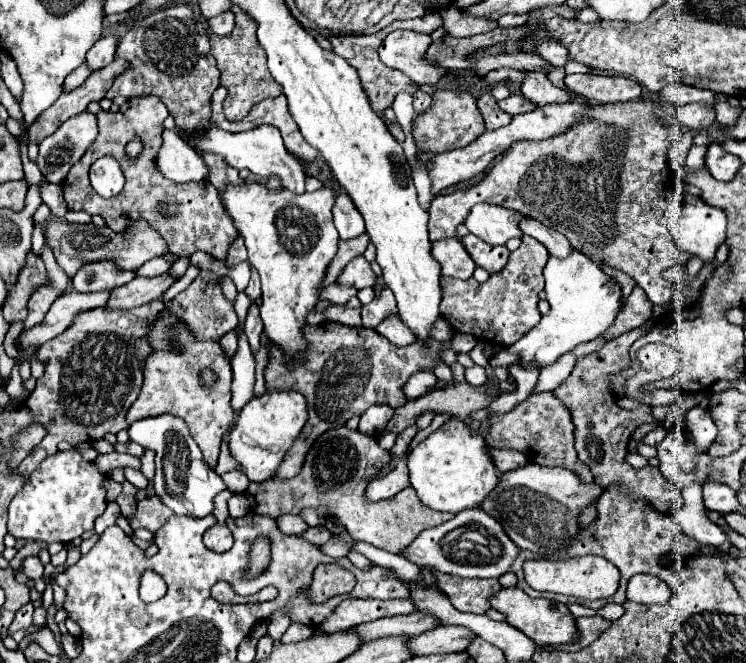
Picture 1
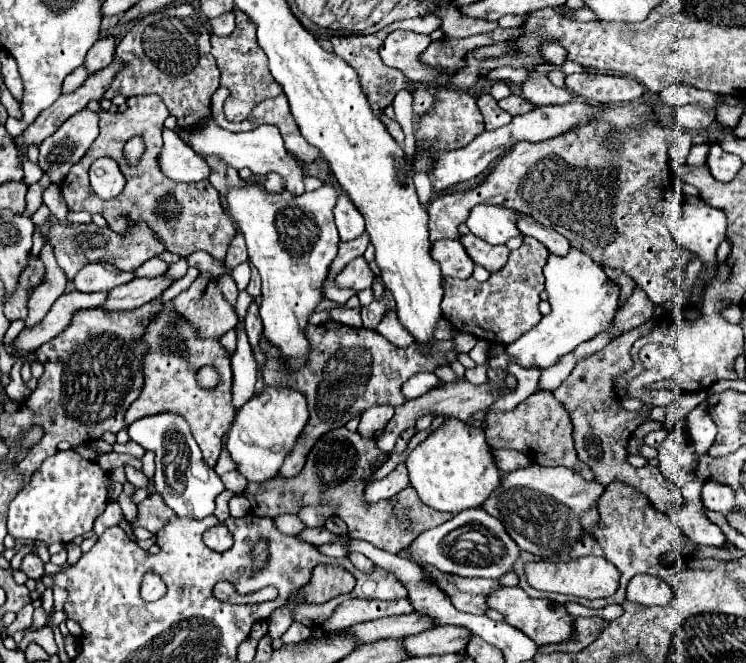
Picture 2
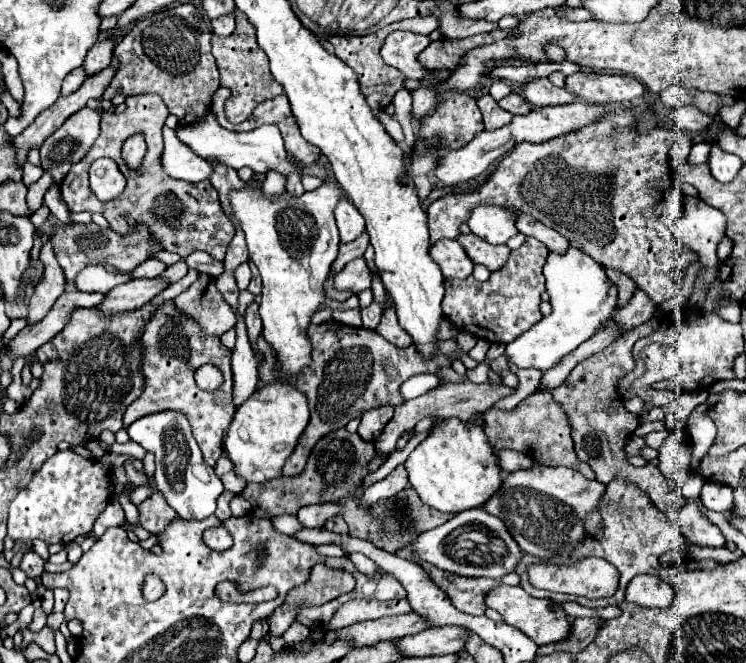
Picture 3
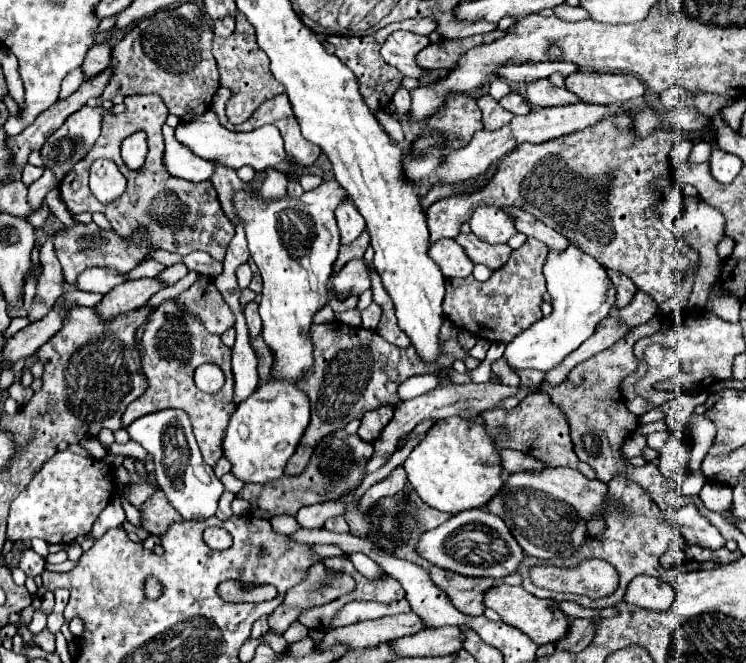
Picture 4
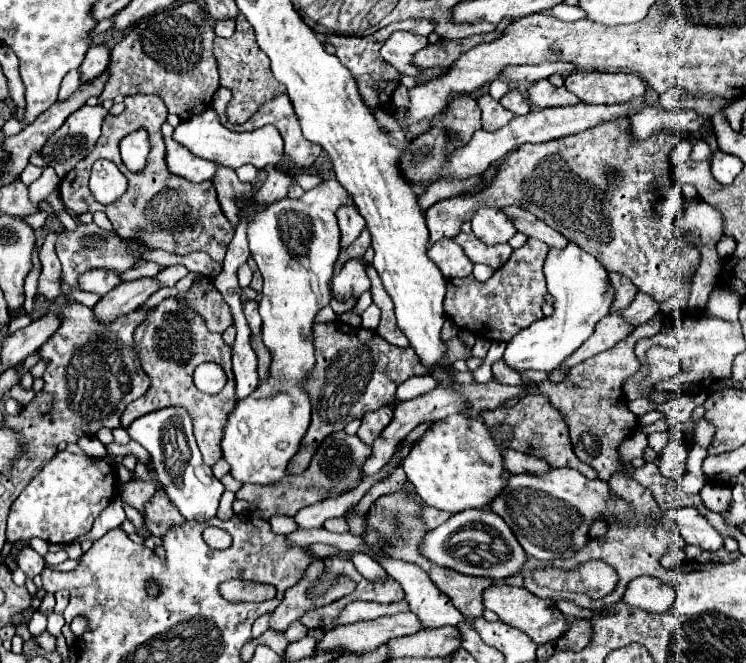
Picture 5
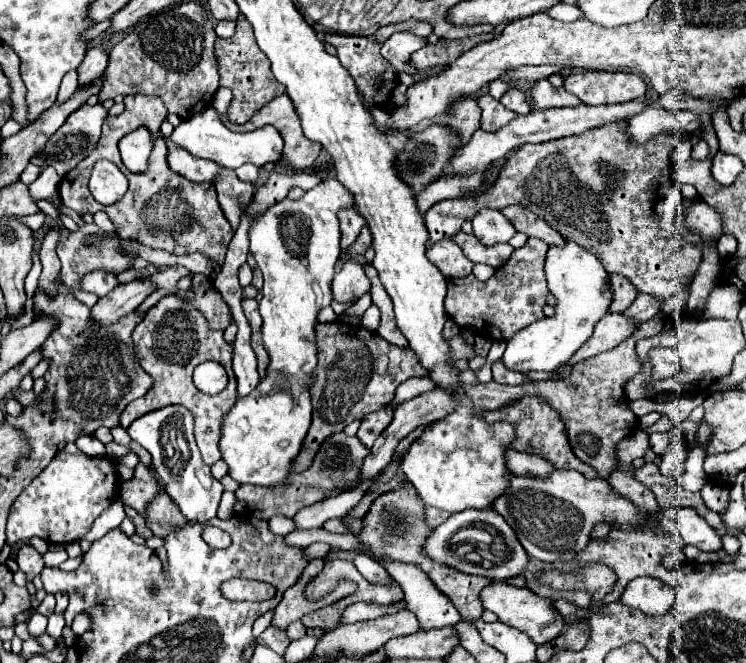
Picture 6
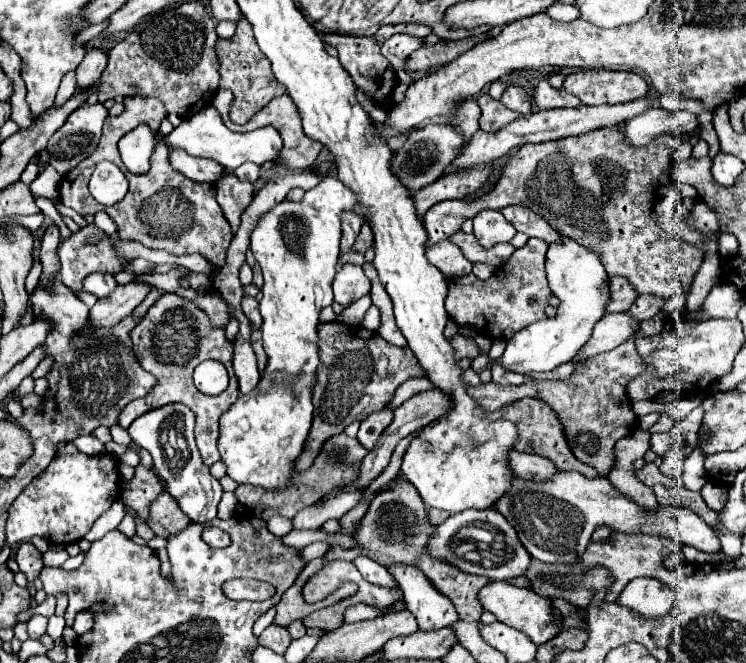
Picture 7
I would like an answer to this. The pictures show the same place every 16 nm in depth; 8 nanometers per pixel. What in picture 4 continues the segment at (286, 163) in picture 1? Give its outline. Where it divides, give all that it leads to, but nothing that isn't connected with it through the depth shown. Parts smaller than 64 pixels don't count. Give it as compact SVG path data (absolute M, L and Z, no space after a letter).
M208 110L206 114L198 116L196 120L188 122L188 124L180 124L176 128L176 138L188 146L196 156L206 158L206 160L216 160L224 166L230 166L234 170L242 168L242 166L252 166L256 172L266 172L268 168L276 168L278 172L284 172L288 176L288 194L298 198L304 194L302 186L298 184L298 168L288 160L286 152L284 152L284 142L280 136L280 130L276 126L260 126L252 132L230 132L224 126L220 126L218 116Z

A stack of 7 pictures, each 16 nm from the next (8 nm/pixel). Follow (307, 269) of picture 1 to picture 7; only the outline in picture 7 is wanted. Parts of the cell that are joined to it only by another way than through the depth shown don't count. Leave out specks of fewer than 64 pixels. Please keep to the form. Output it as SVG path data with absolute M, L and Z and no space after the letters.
M326 176L318 186L308 190L300 202L282 200L270 212L266 212L250 232L250 250L264 274L260 314L264 320L264 350L268 354L268 366L254 392L242 396L220 420L218 450L222 462L228 466L228 476L238 484L252 484L260 488L286 488L290 484L292 462L300 456L308 428L312 424L312 384L316 382L318 368L318 314L324 306L332 304L332 280L336 274L340 254L340 212L344 208L356 208L356 196L336 180Z

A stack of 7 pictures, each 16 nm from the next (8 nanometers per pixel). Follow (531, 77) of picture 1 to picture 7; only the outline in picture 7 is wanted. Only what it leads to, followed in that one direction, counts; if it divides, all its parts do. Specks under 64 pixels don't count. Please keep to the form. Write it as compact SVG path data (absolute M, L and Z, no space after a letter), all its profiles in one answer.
M540 80L538 86L534 86L532 98L538 108L548 110L548 108L576 108L580 106L580 100L572 94L568 94L564 88L556 90L548 84L548 80Z

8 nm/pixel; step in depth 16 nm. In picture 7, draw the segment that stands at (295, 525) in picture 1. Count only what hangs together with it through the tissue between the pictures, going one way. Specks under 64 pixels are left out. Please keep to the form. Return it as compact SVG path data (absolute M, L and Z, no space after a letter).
M272 516L272 518L268 520L268 528L270 528L270 532L274 532L274 534L278 534L278 536L286 536L288 532L294 530L292 520L288 520L288 518L284 518L284 516Z

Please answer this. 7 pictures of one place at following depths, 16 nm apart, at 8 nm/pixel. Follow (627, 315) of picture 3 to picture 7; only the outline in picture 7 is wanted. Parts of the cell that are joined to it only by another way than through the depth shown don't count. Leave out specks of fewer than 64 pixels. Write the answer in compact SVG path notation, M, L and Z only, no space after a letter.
M642 294L634 300L634 304L626 310L626 314L630 314L632 318L636 318L638 322L644 322L644 320L650 320L654 314L658 314L662 310L666 300L660 300L656 296L648 296L648 294Z

